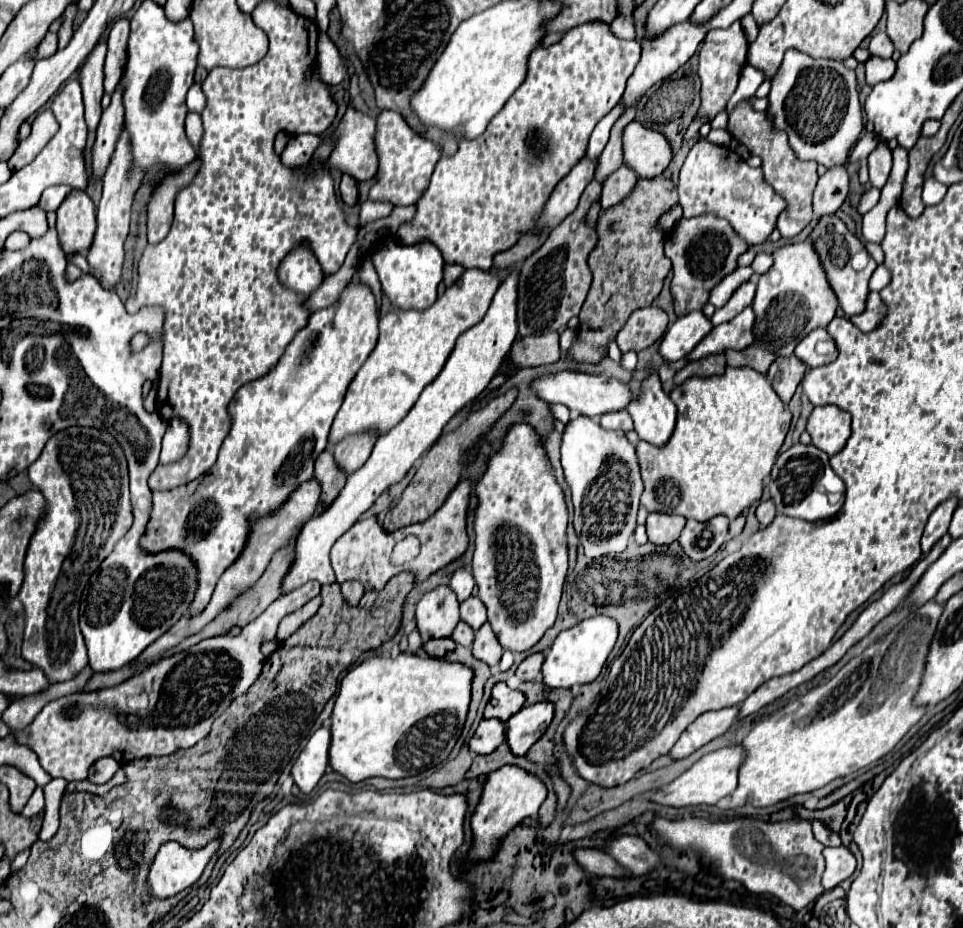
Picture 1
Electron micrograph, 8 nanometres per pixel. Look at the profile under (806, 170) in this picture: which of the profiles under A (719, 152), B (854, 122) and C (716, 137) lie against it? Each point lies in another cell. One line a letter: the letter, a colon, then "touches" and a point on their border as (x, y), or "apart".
A: touches (776, 192)
B: touches (787, 140)
C: touches (730, 134)

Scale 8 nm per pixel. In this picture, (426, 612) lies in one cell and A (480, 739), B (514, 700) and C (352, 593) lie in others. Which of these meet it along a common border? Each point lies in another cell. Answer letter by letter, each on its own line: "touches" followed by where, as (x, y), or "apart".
A: apart
B: apart
C: apart

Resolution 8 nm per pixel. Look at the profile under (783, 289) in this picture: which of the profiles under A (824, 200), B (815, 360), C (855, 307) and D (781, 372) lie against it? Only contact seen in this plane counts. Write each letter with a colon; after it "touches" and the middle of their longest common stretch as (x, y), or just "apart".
A: apart
B: touches (805, 336)
C: touches (824, 271)
D: touches (785, 356)

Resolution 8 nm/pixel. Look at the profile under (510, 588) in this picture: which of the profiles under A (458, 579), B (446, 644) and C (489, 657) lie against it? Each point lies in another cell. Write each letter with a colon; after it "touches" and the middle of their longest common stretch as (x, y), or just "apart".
A: touches (472, 576)
B: apart
C: touches (495, 635)

